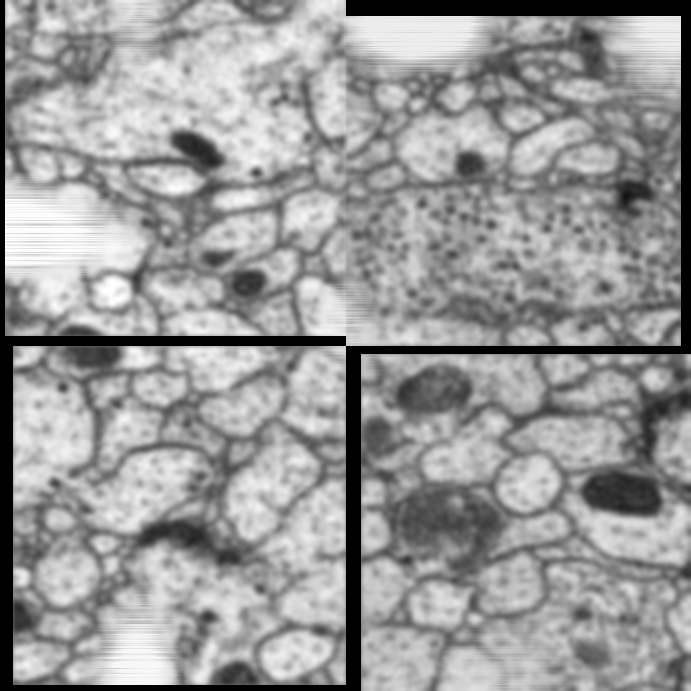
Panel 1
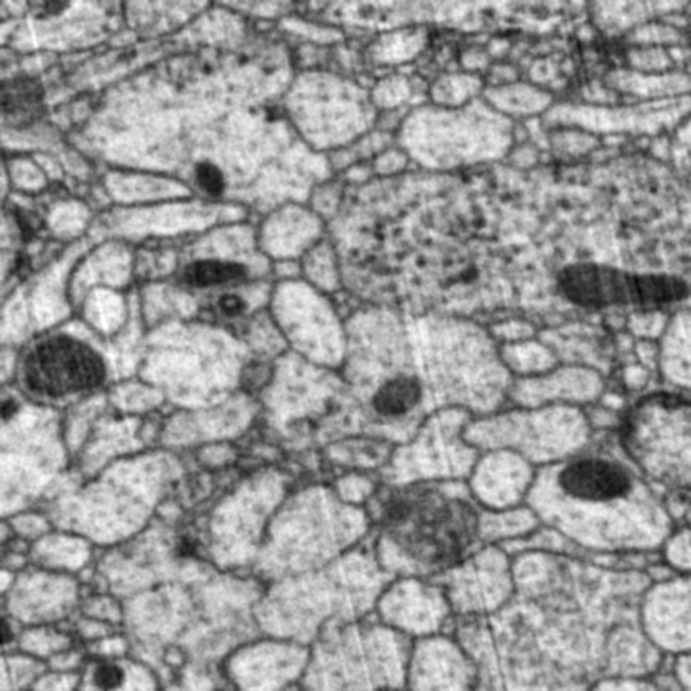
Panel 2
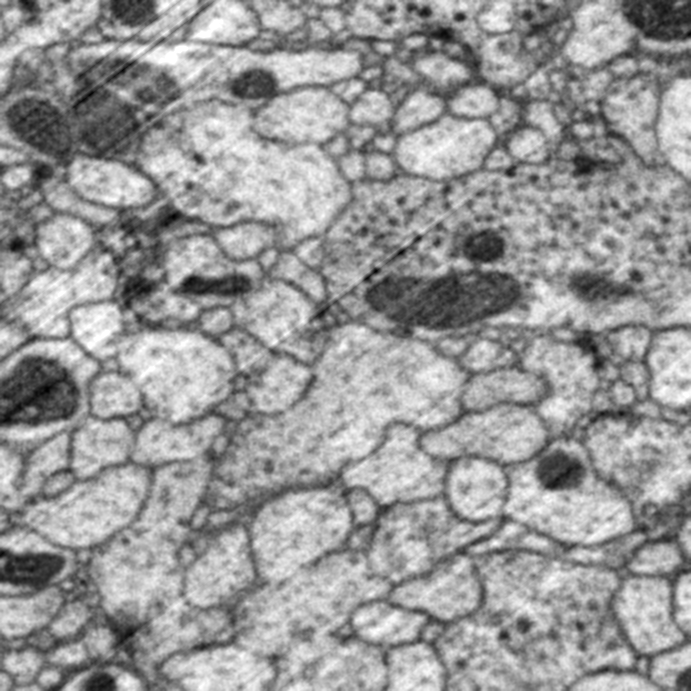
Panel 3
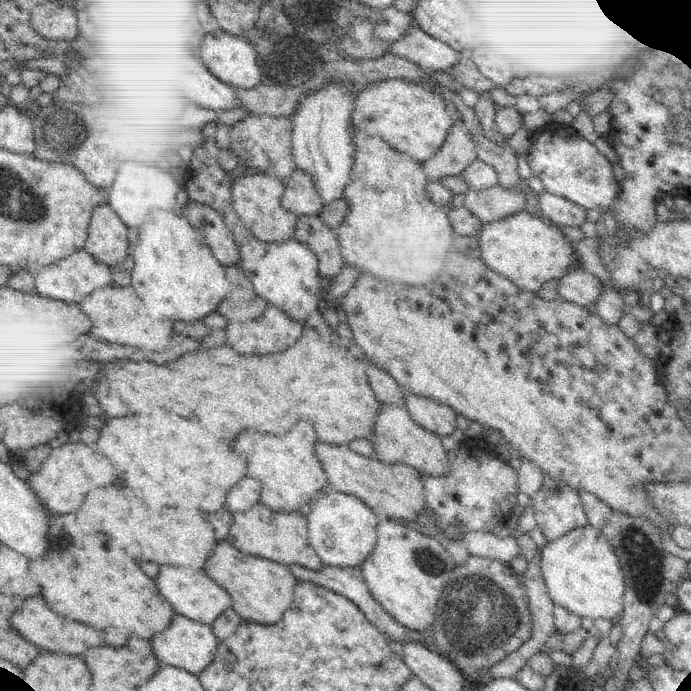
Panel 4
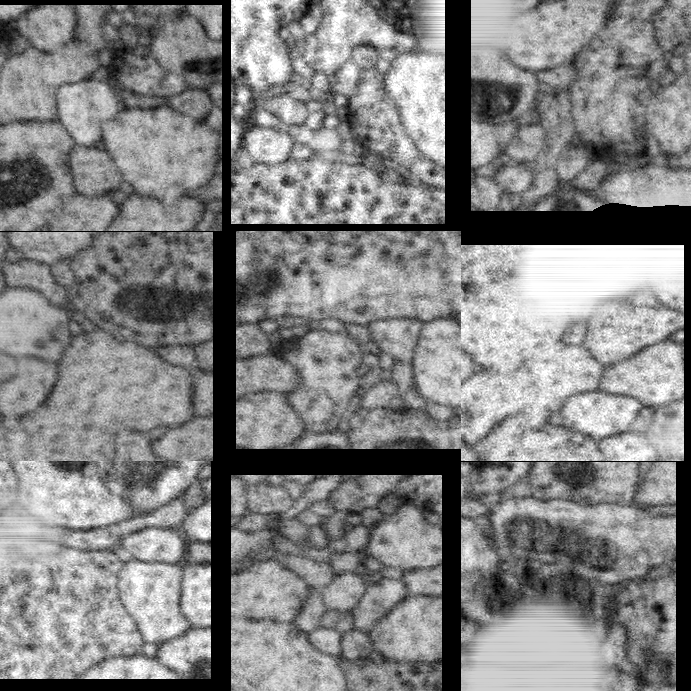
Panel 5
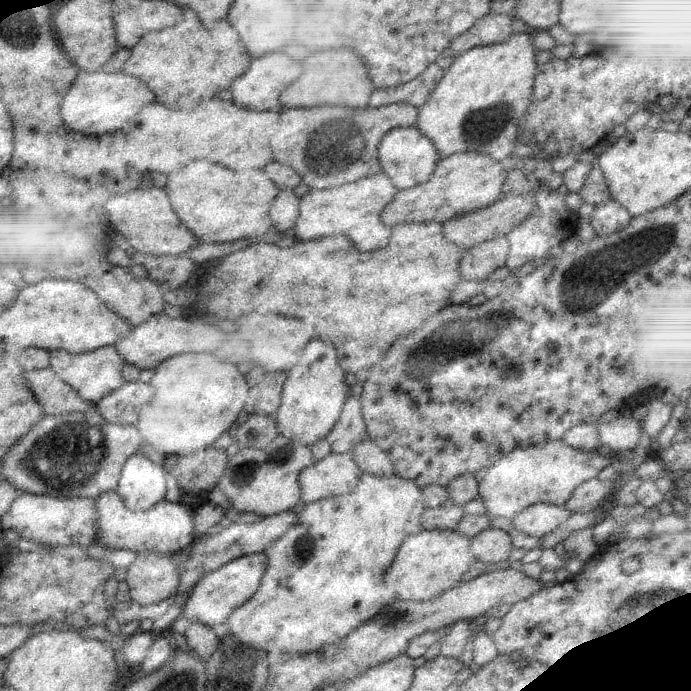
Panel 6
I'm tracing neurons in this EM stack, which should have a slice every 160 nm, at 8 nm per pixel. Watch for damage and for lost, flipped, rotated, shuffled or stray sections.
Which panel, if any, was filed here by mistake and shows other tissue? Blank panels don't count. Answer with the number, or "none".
none

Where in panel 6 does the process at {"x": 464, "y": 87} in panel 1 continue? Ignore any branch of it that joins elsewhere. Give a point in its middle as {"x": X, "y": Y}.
{"x": 537, "y": 520}

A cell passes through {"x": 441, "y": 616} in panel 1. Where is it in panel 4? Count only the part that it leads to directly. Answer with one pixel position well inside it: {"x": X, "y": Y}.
{"x": 193, "y": 594}

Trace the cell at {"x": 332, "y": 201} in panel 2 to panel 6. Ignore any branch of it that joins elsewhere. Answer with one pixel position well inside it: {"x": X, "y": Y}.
{"x": 373, "y": 461}

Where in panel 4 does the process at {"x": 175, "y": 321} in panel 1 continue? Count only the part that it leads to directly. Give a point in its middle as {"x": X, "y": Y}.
{"x": 176, "y": 275}

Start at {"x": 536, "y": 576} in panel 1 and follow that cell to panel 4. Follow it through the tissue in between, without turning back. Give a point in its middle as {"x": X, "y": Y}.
{"x": 261, "y": 591}

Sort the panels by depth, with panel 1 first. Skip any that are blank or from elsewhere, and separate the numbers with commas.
1, 2, 6, 3, 5, 4

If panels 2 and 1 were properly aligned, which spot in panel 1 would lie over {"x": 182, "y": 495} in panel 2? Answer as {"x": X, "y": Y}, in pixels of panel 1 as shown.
{"x": 195, "y": 489}

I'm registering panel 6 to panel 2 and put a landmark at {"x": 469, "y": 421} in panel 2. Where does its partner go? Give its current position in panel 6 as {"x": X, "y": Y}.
{"x": 418, "y": 221}

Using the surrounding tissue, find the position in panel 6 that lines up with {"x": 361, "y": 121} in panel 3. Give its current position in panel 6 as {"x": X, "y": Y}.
{"x": 464, "y": 536}

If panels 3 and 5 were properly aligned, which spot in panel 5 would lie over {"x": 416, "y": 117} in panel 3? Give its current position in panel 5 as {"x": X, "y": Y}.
{"x": 397, "y": 592}

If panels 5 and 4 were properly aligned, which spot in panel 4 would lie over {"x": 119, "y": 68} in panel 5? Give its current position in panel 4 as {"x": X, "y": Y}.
{"x": 200, "y": 176}

